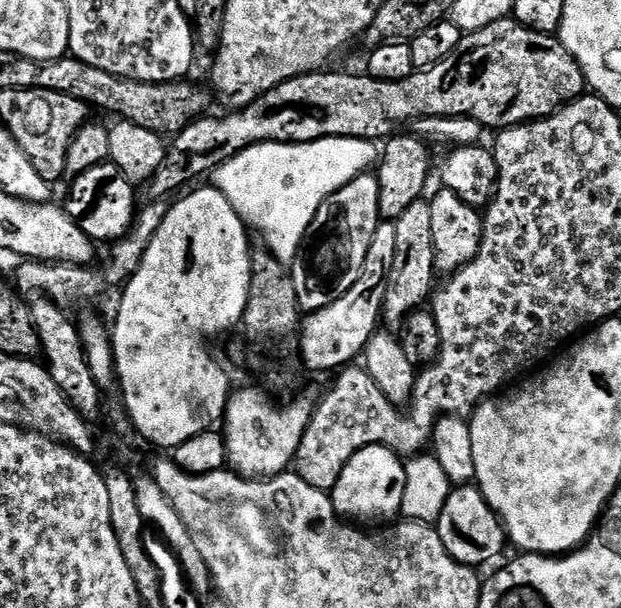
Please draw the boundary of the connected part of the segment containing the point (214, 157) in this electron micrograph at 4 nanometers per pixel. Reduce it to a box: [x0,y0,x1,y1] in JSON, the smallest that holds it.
[152,18,588,192]

